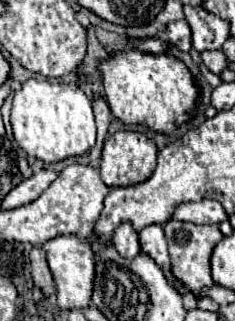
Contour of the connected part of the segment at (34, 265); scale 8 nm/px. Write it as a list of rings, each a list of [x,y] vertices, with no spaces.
[[[39,247],[31,249],[31,277],[33,277],[33,285],[39,287],[45,297],[55,293],[55,283],[53,283],[51,271],[47,267],[45,253]]]

